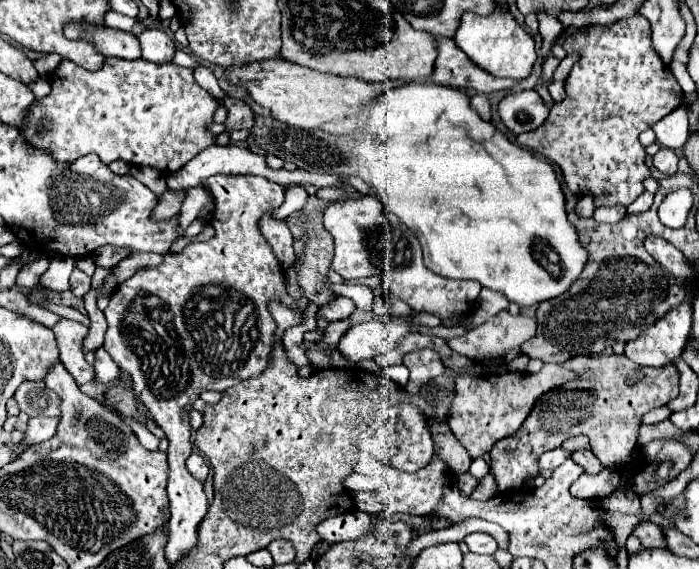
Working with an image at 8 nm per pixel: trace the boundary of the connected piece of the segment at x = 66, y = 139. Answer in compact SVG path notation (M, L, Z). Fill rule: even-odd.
M108 58L102 70L88 72L70 60L62 60L52 74L52 92L46 98L34 100L20 130L32 146L48 150L58 162L72 162L86 154L98 154L106 164L110 164L112 160L124 160L128 164L176 172L216 140L216 136L208 132L216 102L194 80L192 72L192 68L184 68L178 64L154 64L142 58Z

